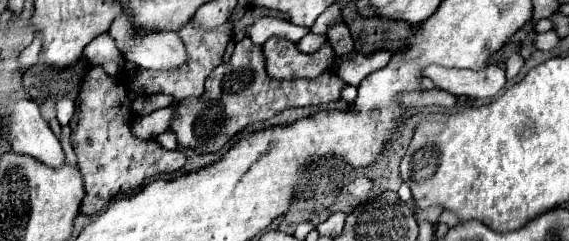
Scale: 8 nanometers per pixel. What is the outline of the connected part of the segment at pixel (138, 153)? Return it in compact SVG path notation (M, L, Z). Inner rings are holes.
M230 19L212 31L194 25L192 21L182 25L178 29L178 35L186 47L186 61L172 71L152 71L138 67L134 73L122 71L120 75L110 77L102 67L92 67L86 73L78 95L80 119L74 131L74 151L86 185L86 197L80 207L82 215L94 215L102 211L112 197L132 193L154 175L174 173L184 167L186 155L180 149L168 151L162 145L158 145L156 139L140 139L132 133L132 123L136 119L132 103L138 97L154 93L168 93L176 102L190 96L200 97L204 91L206 77L222 61L222 55L230 41L230 31Z

